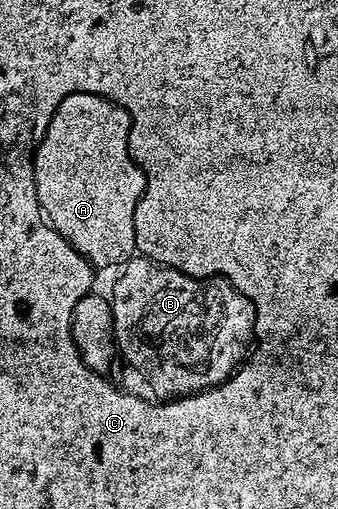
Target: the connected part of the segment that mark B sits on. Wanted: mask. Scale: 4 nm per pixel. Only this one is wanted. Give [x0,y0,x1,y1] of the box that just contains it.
[111,256,257,386]

